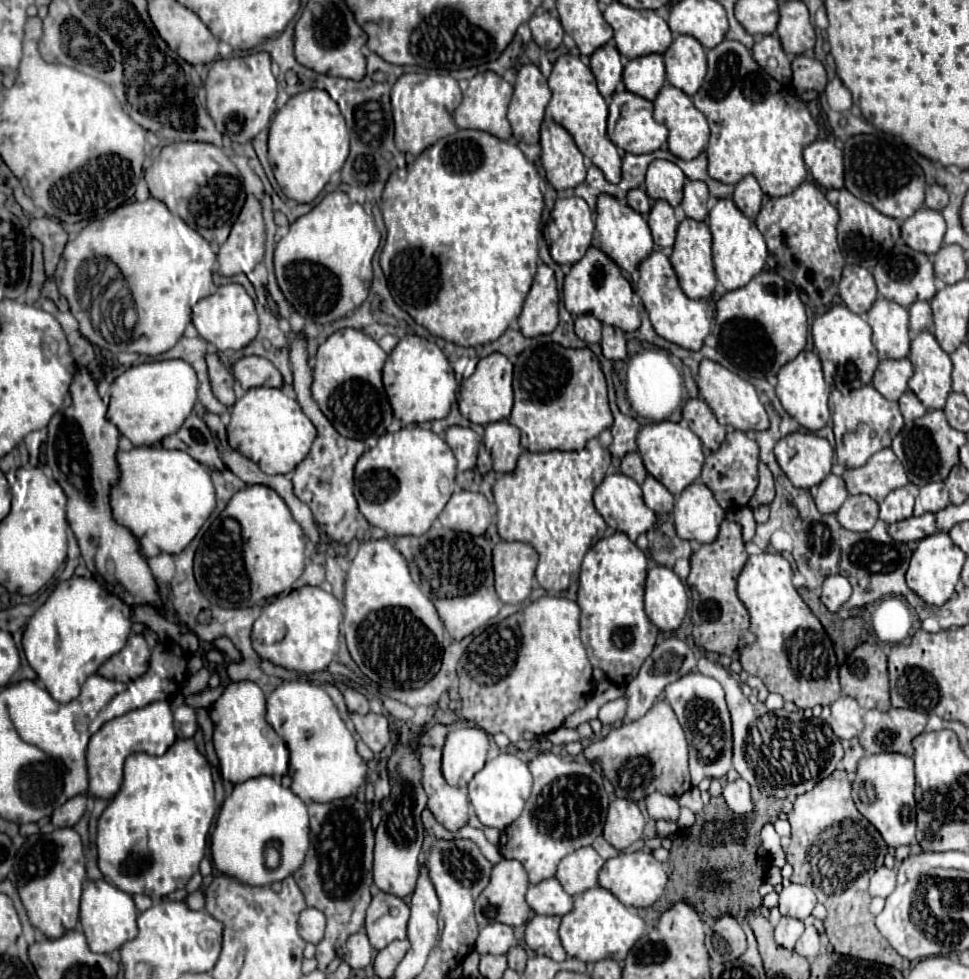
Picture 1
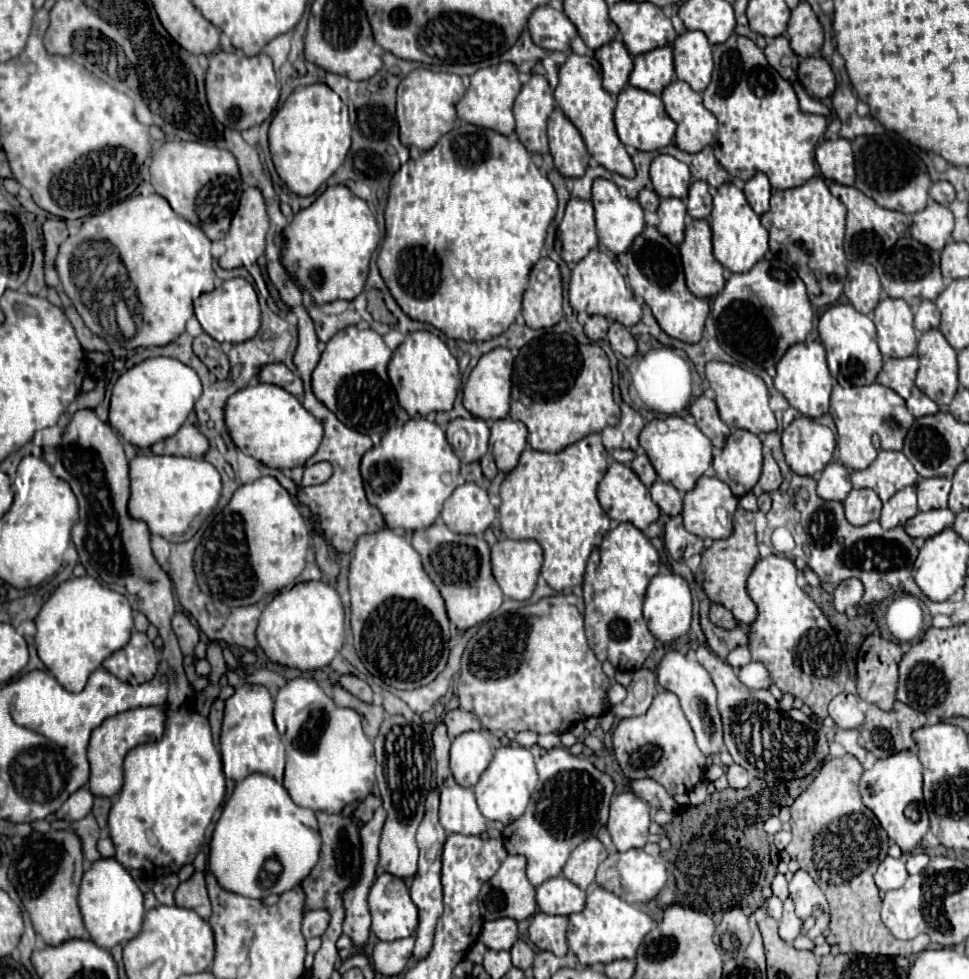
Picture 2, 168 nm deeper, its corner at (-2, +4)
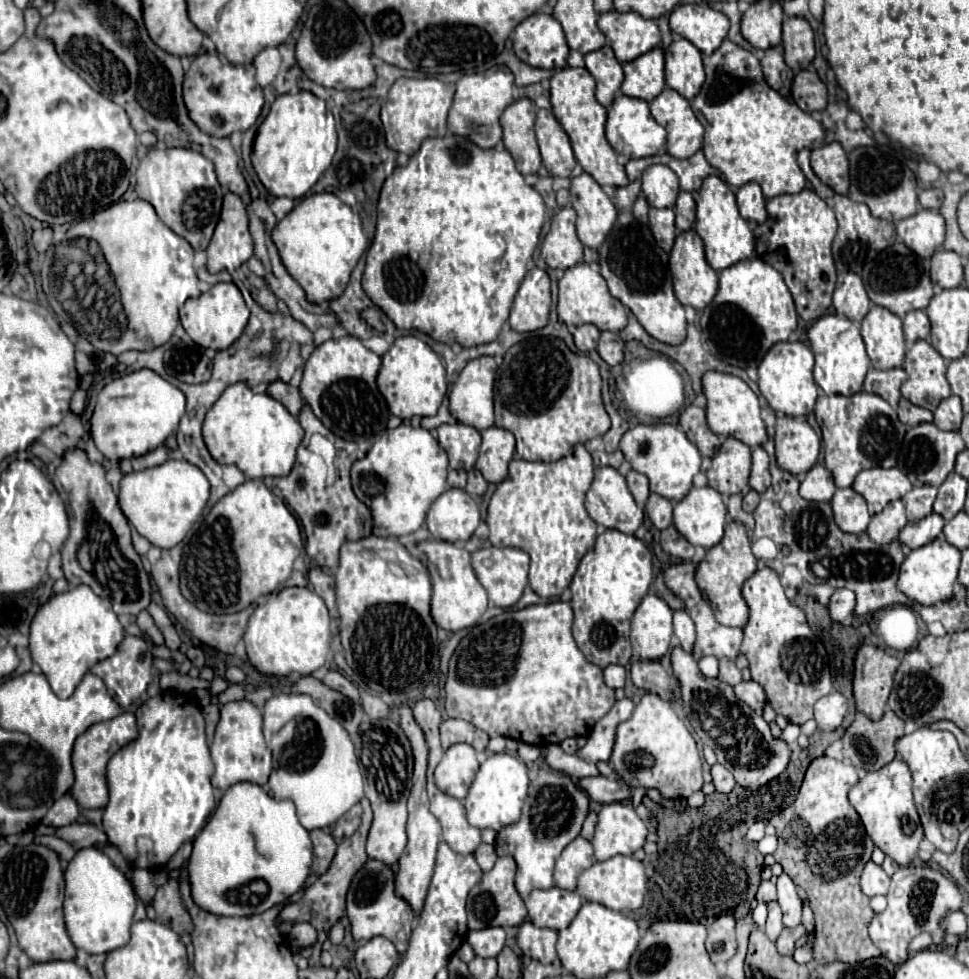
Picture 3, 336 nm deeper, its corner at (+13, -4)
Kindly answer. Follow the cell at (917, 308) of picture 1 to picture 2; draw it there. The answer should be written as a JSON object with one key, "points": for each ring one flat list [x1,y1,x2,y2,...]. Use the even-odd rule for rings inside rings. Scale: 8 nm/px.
{"points":[[930,300,920,302,920,306,916,308,916,314,914,314,914,328,918,332,926,332,926,330,938,328,938,324,940,324,940,312,938,312,936,304]]}

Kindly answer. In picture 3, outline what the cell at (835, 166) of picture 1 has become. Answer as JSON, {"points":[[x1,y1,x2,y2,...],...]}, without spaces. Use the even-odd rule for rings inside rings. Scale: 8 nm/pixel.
{"points":[[839,142,813,150,811,168,821,182,837,190,837,194,849,194,849,160]]}

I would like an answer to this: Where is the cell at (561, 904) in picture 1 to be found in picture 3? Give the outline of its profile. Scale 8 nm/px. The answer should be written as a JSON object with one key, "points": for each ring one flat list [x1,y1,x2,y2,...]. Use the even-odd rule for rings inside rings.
{"points":[[549,888,549,890,533,890,525,900,529,910,529,918,537,928,563,930,575,918,583,900,577,892]]}

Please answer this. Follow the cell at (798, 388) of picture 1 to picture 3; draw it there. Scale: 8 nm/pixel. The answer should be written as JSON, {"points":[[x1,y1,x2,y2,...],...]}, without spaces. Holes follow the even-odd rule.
{"points":[[777,342,759,364,759,390,767,404,787,416,807,416,813,412,819,396,813,380,813,352,803,342]]}

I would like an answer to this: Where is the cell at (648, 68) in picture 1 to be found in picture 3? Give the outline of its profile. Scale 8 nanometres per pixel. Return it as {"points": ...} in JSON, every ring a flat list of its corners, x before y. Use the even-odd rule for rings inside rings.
{"points":[[653,48,633,62,623,64,625,80,621,86,621,92,625,96,641,98,645,102,651,102,661,90,665,88,665,76,663,76,663,48]]}

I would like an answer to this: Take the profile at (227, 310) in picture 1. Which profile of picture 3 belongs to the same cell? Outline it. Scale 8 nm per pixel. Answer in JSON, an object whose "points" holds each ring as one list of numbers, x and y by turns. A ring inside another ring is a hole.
{"points":[[219,282,211,286,211,290,203,292,199,298,189,298,179,310,179,314,181,314,181,324,185,332,191,336,191,340,203,348,213,348,213,350,229,348,241,336,249,320,249,308,245,306,243,296,233,282]]}

